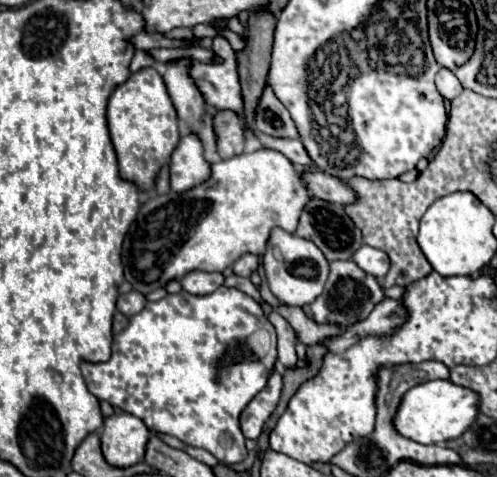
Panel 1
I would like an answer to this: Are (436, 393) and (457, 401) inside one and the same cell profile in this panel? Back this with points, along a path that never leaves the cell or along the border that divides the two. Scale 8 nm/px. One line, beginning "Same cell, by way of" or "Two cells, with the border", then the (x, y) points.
Same cell, by way of (443, 401)

